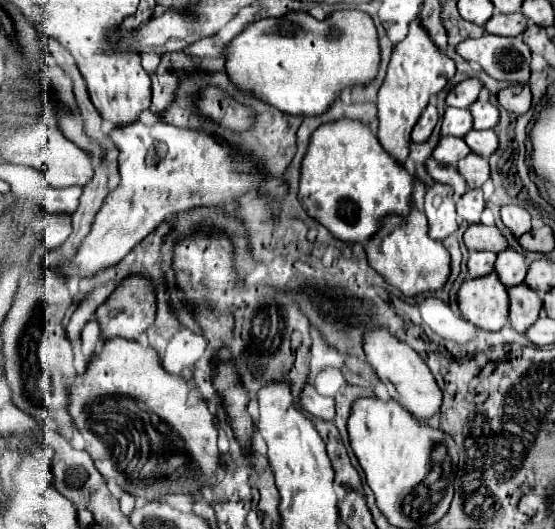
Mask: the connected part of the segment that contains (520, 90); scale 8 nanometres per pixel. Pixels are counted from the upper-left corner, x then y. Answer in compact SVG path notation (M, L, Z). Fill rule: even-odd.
M510 85L502 91L498 91L498 103L514 115L524 115L530 109L532 95L528 85Z

